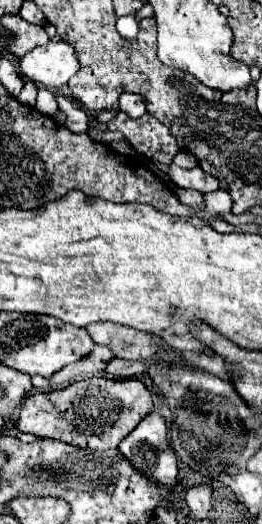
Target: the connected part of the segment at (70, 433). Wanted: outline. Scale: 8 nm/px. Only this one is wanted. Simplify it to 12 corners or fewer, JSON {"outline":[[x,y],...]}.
{"outline":[[140,379],[30,395],[18,431],[116,449],[152,409]]}

